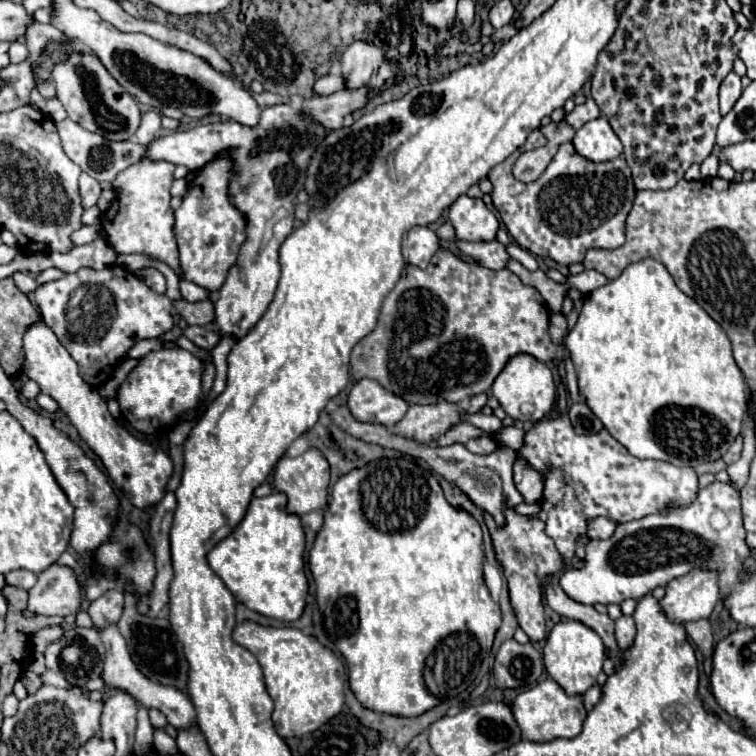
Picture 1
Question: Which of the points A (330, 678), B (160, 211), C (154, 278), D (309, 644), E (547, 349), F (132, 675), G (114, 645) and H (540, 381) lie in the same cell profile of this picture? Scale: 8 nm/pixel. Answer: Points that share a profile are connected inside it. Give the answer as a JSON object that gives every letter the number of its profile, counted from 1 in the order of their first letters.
{"A":1,"B":2,"C":3,"D":1,"E":4,"F":5,"G":5,"H":6}

